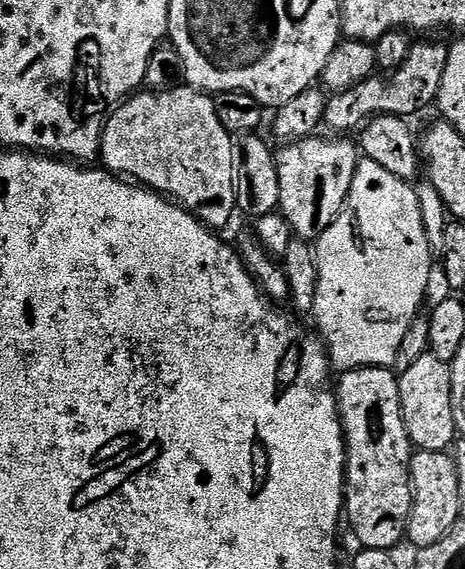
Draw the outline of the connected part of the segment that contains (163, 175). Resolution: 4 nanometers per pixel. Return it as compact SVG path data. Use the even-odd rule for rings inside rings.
M173 85L171 87L165 87L162 91L141 89L127 101L121 102L119 106L105 118L104 132L102 133L102 141L100 142L99 158L101 160L104 159L103 166L111 171L112 174L127 177L137 184L160 192L160 194L165 197L171 197L179 206L183 207L184 210L191 211L204 226L213 229L221 229L220 227L226 226L227 223L231 221L232 215L235 216L237 214L236 194L234 193L234 177L236 176L236 170L234 169L235 152L234 135L231 131L228 131L222 121L219 120L218 111L215 109L215 98L213 98L211 94L197 91L194 87Z

